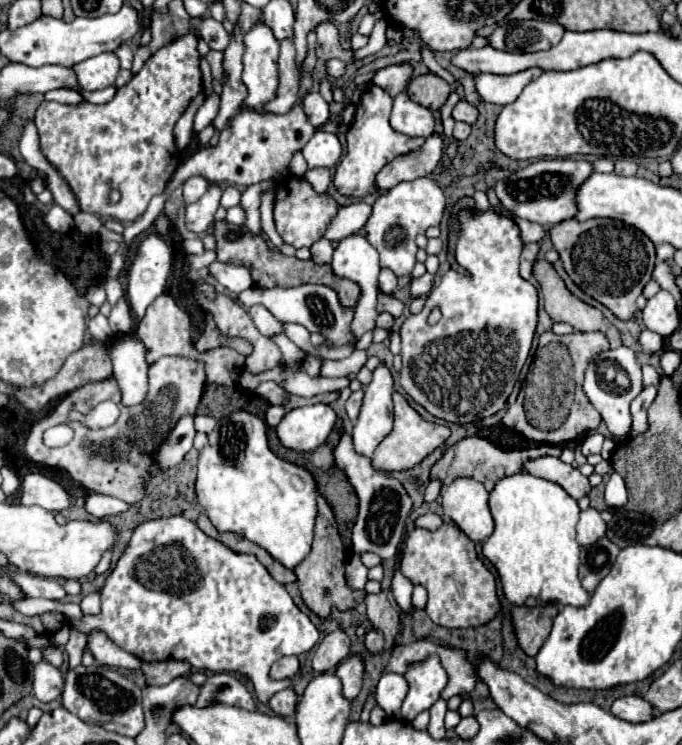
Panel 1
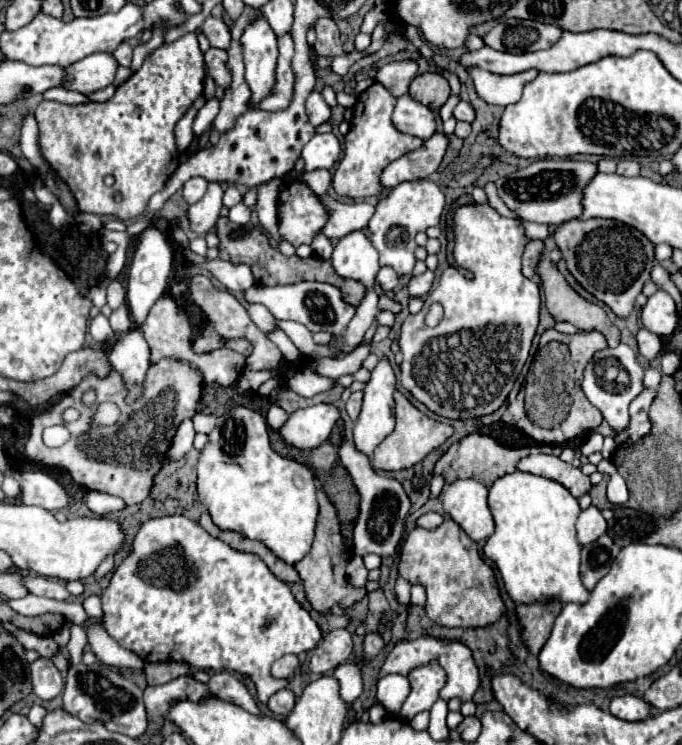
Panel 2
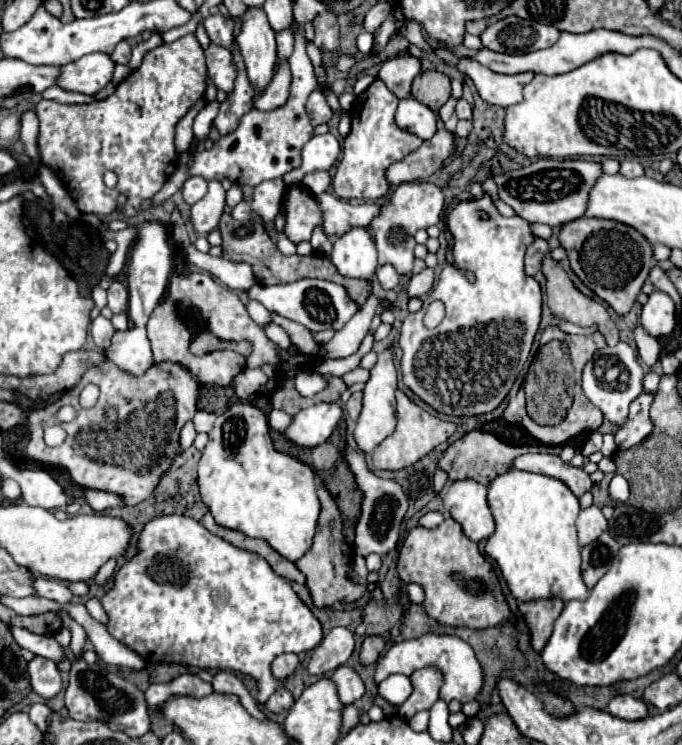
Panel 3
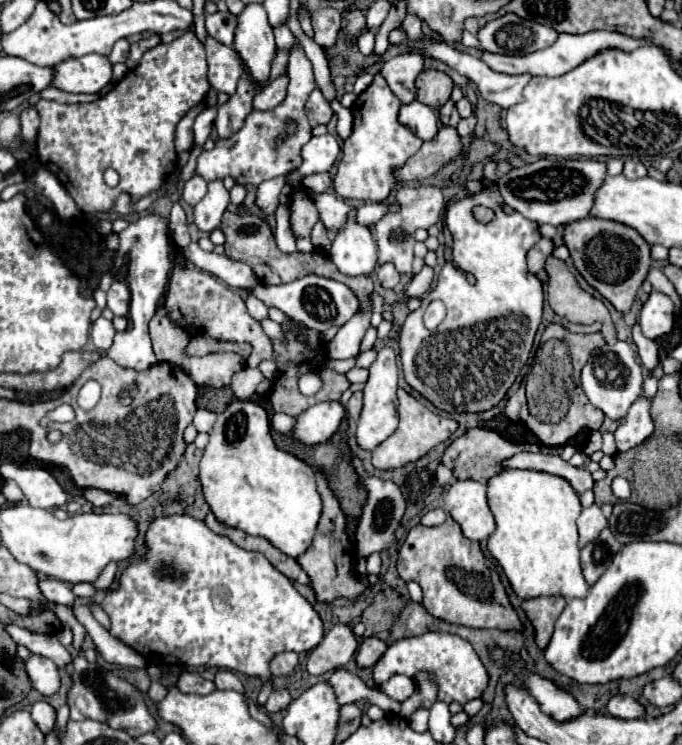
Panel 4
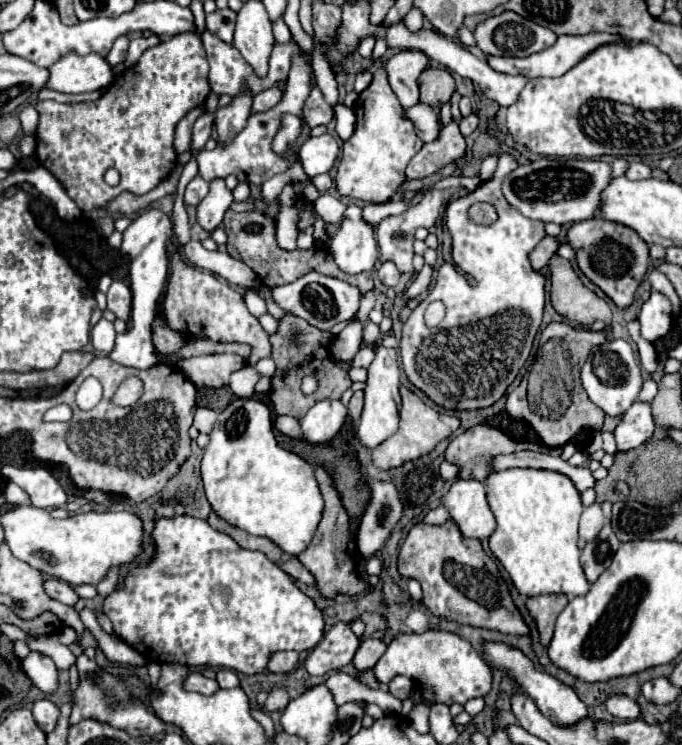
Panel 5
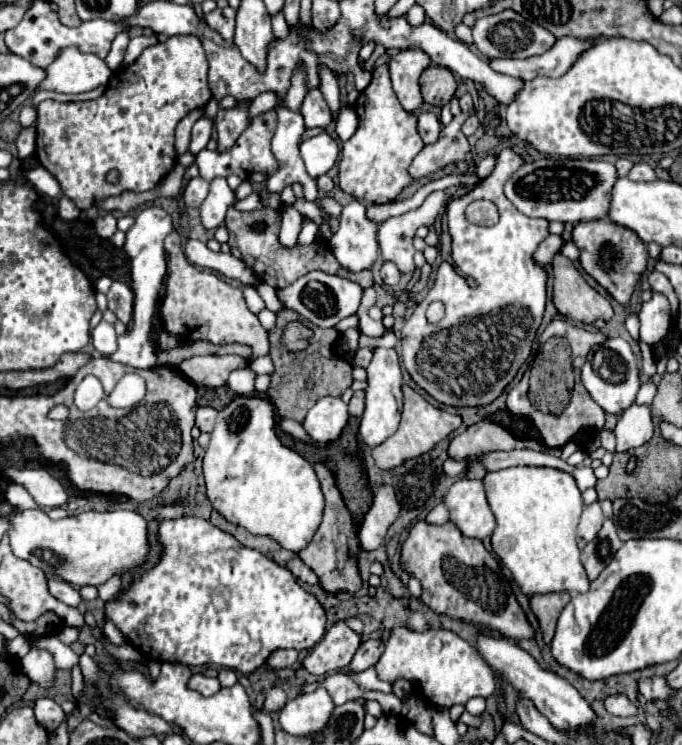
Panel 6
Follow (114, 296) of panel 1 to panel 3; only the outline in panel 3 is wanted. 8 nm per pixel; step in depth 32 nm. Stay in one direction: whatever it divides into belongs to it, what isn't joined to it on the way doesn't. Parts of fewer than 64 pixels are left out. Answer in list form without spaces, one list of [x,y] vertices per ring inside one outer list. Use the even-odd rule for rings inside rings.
[[[114,280],[108,288],[108,306],[112,312],[122,312],[128,306],[128,290],[118,280]]]

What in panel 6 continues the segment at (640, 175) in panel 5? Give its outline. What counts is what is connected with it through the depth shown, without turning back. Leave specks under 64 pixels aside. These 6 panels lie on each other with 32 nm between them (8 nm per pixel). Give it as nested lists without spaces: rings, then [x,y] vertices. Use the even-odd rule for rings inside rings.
[[[636,162],[636,164],[632,166],[628,178],[630,178],[630,180],[638,180],[638,182],[642,182],[642,180],[656,180],[656,174],[654,174],[654,170],[652,170],[648,164],[644,164],[644,162]]]

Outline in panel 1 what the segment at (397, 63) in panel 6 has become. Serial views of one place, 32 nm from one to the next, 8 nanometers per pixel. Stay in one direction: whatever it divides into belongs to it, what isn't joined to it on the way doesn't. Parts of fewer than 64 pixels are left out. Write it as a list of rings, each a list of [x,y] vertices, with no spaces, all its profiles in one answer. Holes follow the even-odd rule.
[[[394,64],[378,70],[372,78],[372,84],[386,90],[390,96],[396,96],[406,90],[410,76],[412,76],[412,68],[408,64]]]

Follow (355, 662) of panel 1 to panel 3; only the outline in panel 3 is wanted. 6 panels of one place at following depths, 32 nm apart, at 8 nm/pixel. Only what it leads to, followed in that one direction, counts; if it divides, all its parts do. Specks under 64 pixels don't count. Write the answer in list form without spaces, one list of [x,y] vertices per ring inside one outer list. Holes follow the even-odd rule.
[[[340,666],[334,670],[332,680],[338,686],[338,696],[342,704],[352,704],[354,700],[364,696],[364,684],[360,674],[350,666]]]

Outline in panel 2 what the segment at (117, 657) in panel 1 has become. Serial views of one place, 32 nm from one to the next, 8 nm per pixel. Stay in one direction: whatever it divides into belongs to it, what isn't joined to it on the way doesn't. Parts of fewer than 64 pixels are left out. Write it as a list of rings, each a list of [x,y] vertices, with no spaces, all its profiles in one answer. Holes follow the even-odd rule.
[[[98,624],[88,626],[88,644],[92,648],[92,652],[96,654],[96,658],[106,664],[106,666],[116,666],[116,668],[130,668],[130,670],[142,670],[144,662],[134,654],[128,652],[124,648],[120,648],[116,644],[116,640],[112,640],[108,636],[108,632],[104,632],[104,628],[100,628]]]

